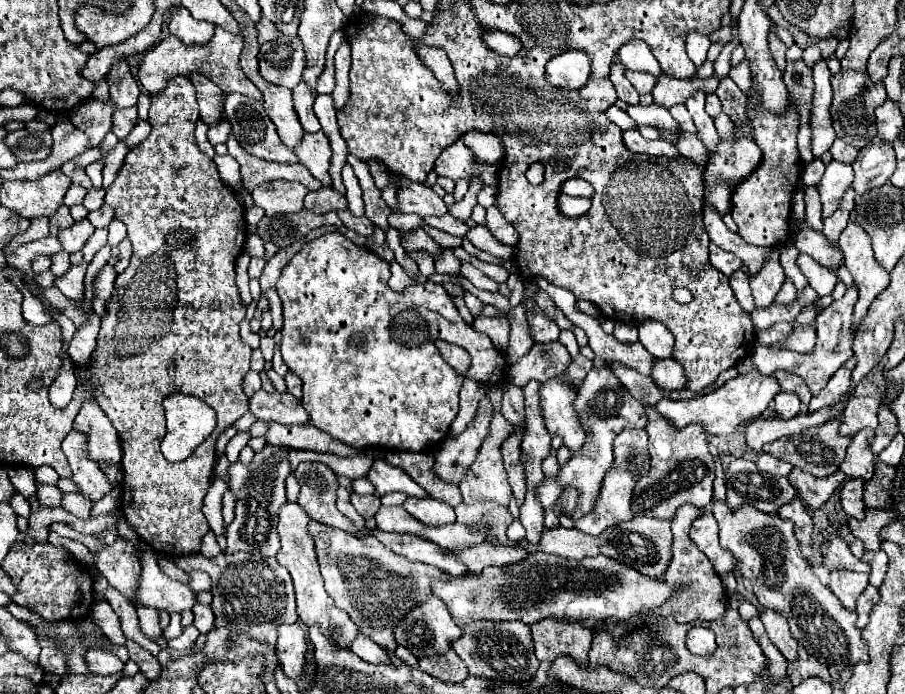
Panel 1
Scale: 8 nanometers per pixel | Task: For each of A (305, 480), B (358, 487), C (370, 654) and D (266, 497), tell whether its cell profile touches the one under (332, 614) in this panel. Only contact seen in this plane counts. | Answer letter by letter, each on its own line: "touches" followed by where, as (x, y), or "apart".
A: touches (304, 510)
B: apart
C: touches (353, 639)
D: touches (277, 531)

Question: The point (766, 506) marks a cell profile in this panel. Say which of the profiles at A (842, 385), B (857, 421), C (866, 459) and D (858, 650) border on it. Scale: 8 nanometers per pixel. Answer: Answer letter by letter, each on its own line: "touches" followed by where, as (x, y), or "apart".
A: apart
B: apart
C: apart
D: touches (750, 505)

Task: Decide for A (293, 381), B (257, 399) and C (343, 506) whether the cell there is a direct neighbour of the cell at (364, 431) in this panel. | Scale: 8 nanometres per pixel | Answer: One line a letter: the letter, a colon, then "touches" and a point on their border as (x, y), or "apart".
A: touches (301, 380)
B: touches (305, 411)
C: apart

